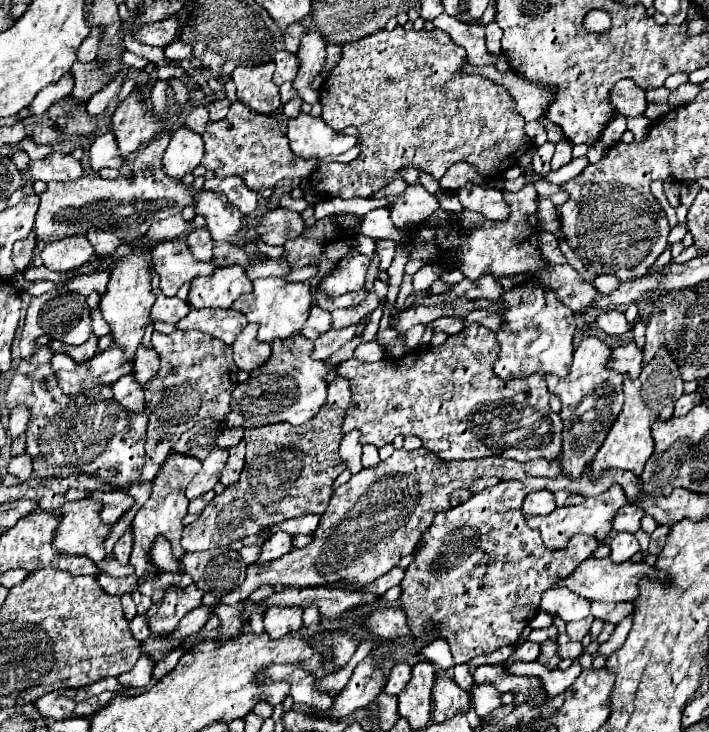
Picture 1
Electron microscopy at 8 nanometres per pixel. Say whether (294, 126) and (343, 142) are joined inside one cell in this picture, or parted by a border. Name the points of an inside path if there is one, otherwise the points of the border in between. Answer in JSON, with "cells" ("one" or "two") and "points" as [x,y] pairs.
{"cells":"one","points":[[321,142]]}

